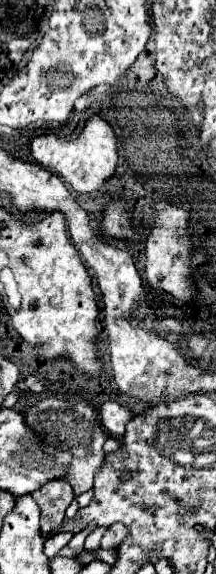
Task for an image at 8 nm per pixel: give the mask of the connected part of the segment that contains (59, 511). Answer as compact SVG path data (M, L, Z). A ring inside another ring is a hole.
M60 479L60 481L46 483L36 493L32 493L32 497L36 497L36 501L42 509L42 521L40 521L42 527L40 529L42 529L42 533L50 533L64 521L64 511L74 501L74 491L68 481Z

